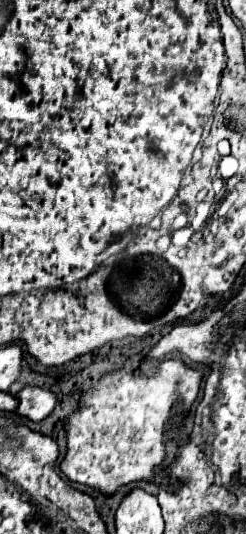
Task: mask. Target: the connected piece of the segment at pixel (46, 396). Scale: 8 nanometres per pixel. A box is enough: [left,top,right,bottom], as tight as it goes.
[16,386,58,422]

